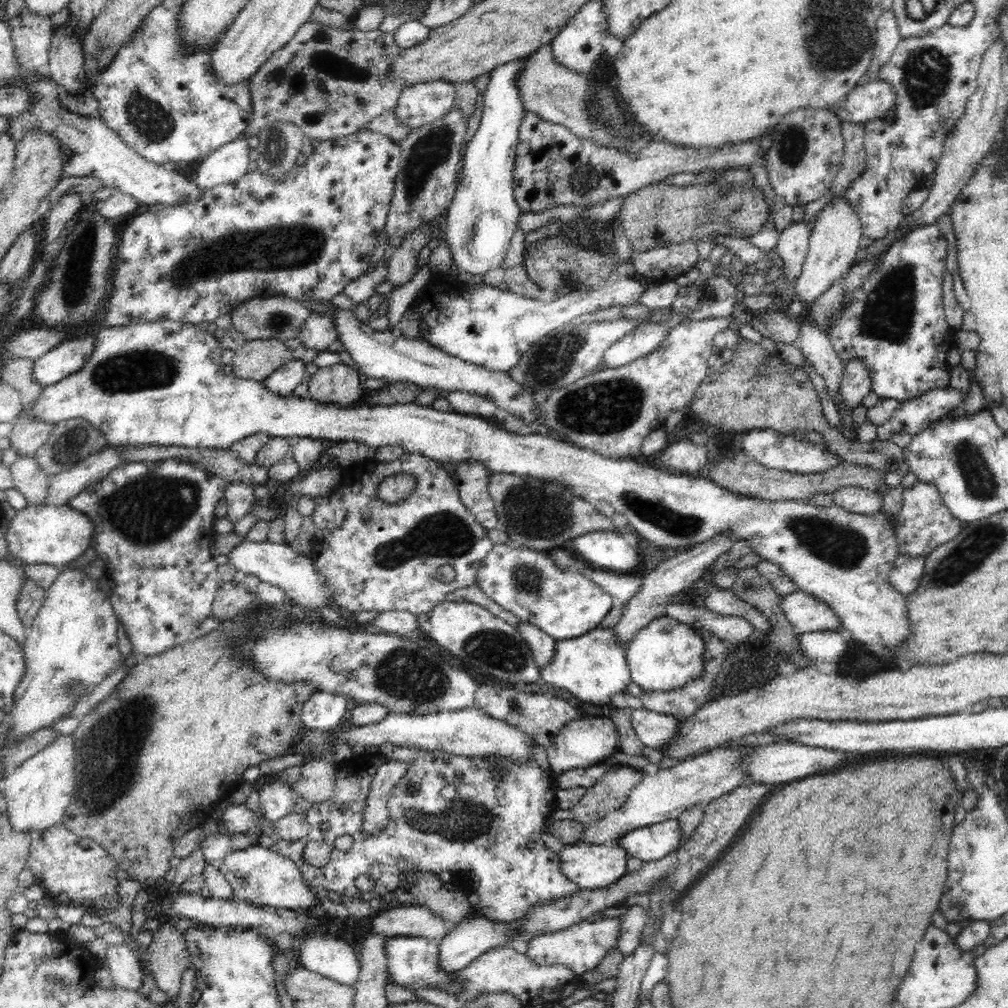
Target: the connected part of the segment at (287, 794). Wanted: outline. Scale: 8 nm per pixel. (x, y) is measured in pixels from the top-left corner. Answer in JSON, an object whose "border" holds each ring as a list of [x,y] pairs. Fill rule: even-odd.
{"border":[[[278,776],[271,777],[259,792],[259,812],[272,823],[296,812],[294,805],[299,796],[291,787],[280,781]]]}

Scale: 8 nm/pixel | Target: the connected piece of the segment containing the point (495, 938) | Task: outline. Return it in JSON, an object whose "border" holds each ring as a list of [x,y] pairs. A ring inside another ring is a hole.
{"border":[[[484,916],[453,925],[451,931],[444,938],[437,940],[439,943],[439,967],[444,972],[457,973],[490,947],[507,945],[517,935],[520,926],[522,925],[518,921],[502,923],[492,921]]]}

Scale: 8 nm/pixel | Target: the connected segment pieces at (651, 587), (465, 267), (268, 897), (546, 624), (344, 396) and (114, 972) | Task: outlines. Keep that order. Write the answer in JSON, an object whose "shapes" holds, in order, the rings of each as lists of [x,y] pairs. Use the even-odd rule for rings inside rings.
{"shapes":[[[[727,532],[718,534],[712,540],[696,544],[690,550],[680,551],[676,556],[663,560],[652,572],[648,572],[646,576],[642,576],[640,590],[636,592],[636,596],[632,596],[628,602],[624,602],[622,618],[612,626],[617,640],[625,644],[632,641],[638,630],[647,625],[651,620],[654,620],[654,618],[662,615],[662,609],[672,596],[678,594],[678,592],[682,592],[682,590],[686,590],[686,588],[690,588],[692,582],[696,582],[702,576],[704,570],[710,564],[714,564],[714,560],[720,554],[728,551],[733,544],[733,538]]],[[[530,57],[512,60],[508,64],[501,64],[490,72],[490,80],[484,94],[484,108],[482,118],[475,135],[465,146],[463,161],[456,186],[456,193],[447,209],[446,243],[450,247],[452,258],[459,271],[482,276],[493,268],[500,268],[508,245],[518,228],[518,217],[522,214],[514,195],[514,164],[516,162],[516,145],[518,144],[519,126],[525,108],[521,103],[517,87],[517,76],[525,60]]],[[[259,844],[228,851],[219,869],[230,883],[234,896],[248,904],[296,910],[310,909],[319,901],[316,892],[307,884],[301,869],[293,860]]],[[[494,544],[492,550],[484,556],[476,570],[476,583],[480,589],[504,610],[518,616],[522,622],[533,624],[541,631],[548,633],[555,641],[571,640],[584,633],[598,628],[602,620],[612,608],[612,596],[604,592],[592,579],[571,570],[559,568],[547,552],[533,551],[528,548],[516,549],[506,544]]],[[[347,359],[330,367],[320,367],[307,379],[309,398],[317,403],[346,406],[358,404],[360,398],[362,398],[363,387],[361,385],[364,377],[356,366],[352,367],[352,364],[347,364]]],[[[125,943],[110,945],[106,948],[105,957],[110,967],[110,974],[115,986],[139,992],[142,986],[142,966],[133,950]]]]}

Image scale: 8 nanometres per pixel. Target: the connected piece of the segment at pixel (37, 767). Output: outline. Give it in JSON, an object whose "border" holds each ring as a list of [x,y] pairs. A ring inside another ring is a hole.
{"border":[[[72,734],[56,736],[50,744],[16,767],[3,780],[2,795],[7,802],[7,815],[16,832],[48,830],[60,825],[72,800],[75,780],[76,751]]]}

